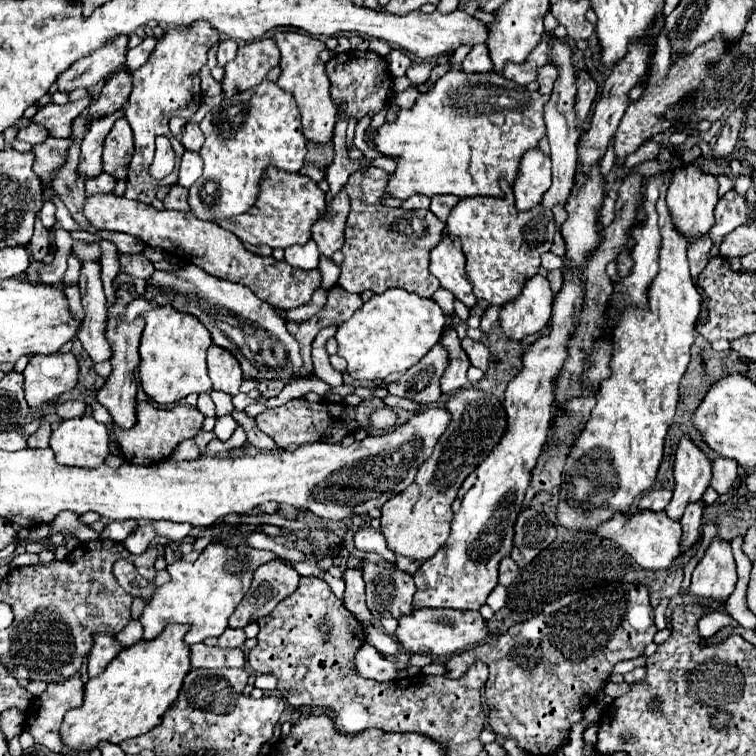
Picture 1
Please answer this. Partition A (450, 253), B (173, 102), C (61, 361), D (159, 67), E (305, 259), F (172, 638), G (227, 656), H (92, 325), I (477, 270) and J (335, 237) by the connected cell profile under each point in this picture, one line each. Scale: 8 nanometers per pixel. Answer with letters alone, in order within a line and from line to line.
A
B D
C
E
F
G
H
I
J

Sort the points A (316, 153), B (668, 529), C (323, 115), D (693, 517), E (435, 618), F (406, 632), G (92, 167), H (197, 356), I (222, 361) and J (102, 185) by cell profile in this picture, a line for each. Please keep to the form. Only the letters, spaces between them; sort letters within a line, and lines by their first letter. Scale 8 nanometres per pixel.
A
B
C
D
E F
G
H
I
J

